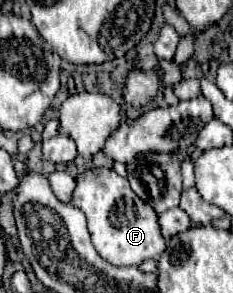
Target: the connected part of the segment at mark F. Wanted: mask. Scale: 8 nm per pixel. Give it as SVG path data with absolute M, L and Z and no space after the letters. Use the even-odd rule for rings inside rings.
M92 168L92 170L86 170L84 174L80 174L76 178L76 190L72 194L72 204L86 214L88 230L90 230L90 236L92 236L92 244L94 244L96 252L104 260L108 260L110 264L116 264L116 266L138 266L138 264L142 264L148 258L158 260L160 254L166 248L166 240L164 240L164 236L160 236L158 214L154 212L154 208L150 204L144 204L144 200L140 200L132 192L132 188L128 184L128 178L118 176L112 168Z

